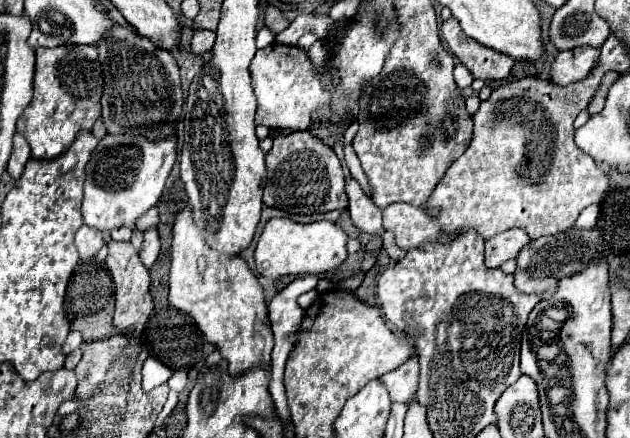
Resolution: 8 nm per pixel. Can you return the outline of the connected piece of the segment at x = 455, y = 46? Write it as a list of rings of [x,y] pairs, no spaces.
[[[450,17],[448,21],[442,23],[440,31],[442,31],[442,39],[444,39],[448,51],[454,57],[458,57],[464,67],[468,67],[468,71],[472,73],[474,79],[500,81],[510,75],[514,59],[466,37],[460,29],[458,19]]]

